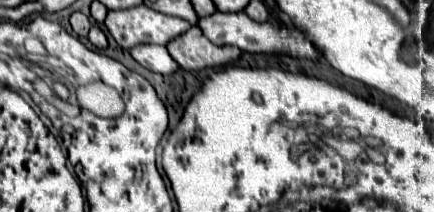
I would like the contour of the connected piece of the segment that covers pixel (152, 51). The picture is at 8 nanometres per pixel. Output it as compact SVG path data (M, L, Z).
M137 45L131 49L131 57L149 71L161 75L173 75L179 69L179 63L167 53L163 45Z

